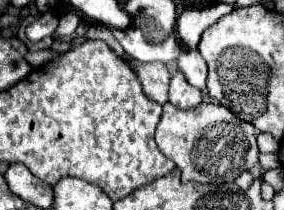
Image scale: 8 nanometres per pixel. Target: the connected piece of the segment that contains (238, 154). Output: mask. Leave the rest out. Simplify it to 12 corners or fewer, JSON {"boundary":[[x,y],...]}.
{"boundary":[[213,102],[163,106],[155,140],[181,180],[259,162],[257,130]]}

